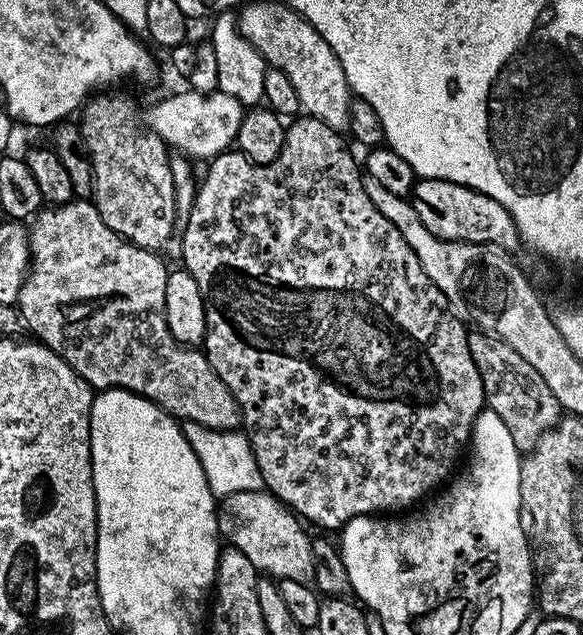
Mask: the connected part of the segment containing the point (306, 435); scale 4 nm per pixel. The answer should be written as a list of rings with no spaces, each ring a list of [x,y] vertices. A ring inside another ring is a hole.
[[[300,114],[285,127],[282,154],[278,154],[278,158],[274,158],[274,162],[269,164],[251,164],[239,150],[229,150],[212,157],[207,165],[207,168],[209,167],[208,173],[202,176],[196,189],[196,197],[194,198],[194,206],[190,210],[190,218],[182,226],[184,241],[180,244],[180,252],[184,255],[183,267],[194,278],[194,282],[198,282],[198,290],[202,290],[202,298],[206,306],[206,334],[204,335],[202,351],[208,357],[210,366],[218,374],[218,378],[222,378],[222,382],[226,382],[230,394],[235,398],[236,404],[240,408],[242,431],[247,436],[250,446],[254,450],[254,458],[258,462],[258,470],[264,479],[264,488],[271,492],[281,504],[292,509],[297,517],[307,521],[309,525],[311,525],[310,523],[317,524],[320,528],[333,528],[333,530],[343,528],[346,522],[350,522],[350,518],[371,516],[373,514],[392,514],[395,513],[392,512],[395,508],[408,508],[415,500],[421,499],[420,501],[423,501],[429,495],[427,492],[431,488],[437,487],[436,489],[439,489],[457,471],[456,463],[459,462],[460,455],[462,455],[462,460],[472,439],[474,422],[478,418],[478,414],[486,406],[484,403],[482,378],[478,374],[478,366],[474,366],[474,358],[470,354],[470,346],[468,345],[469,329],[452,313],[452,307],[449,306],[447,298],[442,294],[442,290],[438,290],[438,286],[434,286],[434,282],[430,282],[426,270],[422,270],[422,262],[418,262],[418,258],[414,254],[414,250],[410,250],[406,238],[402,238],[402,234],[398,234],[395,226],[376,209],[374,202],[370,202],[370,194],[366,194],[364,189],[364,176],[362,175],[361,165],[358,160],[355,160],[348,153],[348,148],[344,145],[344,140],[340,136],[343,135],[337,129],[326,126],[326,122],[307,114]]]

